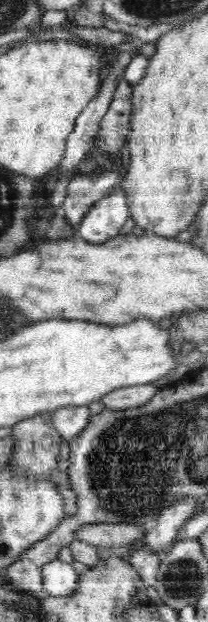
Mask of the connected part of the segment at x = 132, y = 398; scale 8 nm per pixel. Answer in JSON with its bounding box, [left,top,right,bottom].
[103,383,159,410]

